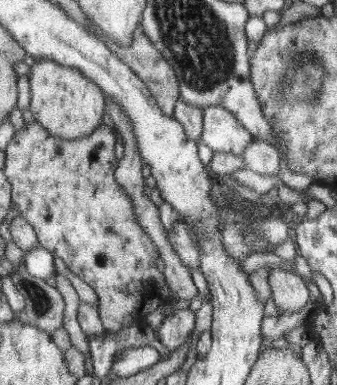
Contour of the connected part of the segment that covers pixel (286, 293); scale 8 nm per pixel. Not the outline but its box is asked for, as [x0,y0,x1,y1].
[269,268,309,312]

